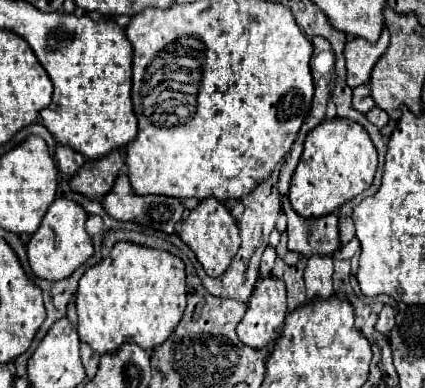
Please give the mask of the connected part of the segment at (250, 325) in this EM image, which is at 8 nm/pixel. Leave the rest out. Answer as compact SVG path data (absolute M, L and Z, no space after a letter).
M263 278L247 302L247 314L237 324L237 336L249 348L269 348L281 336L285 316L285 284L279 278Z

